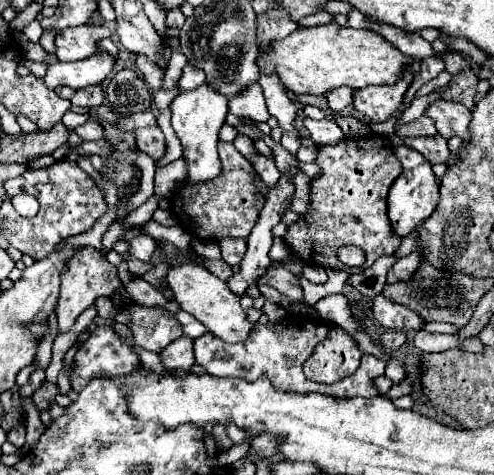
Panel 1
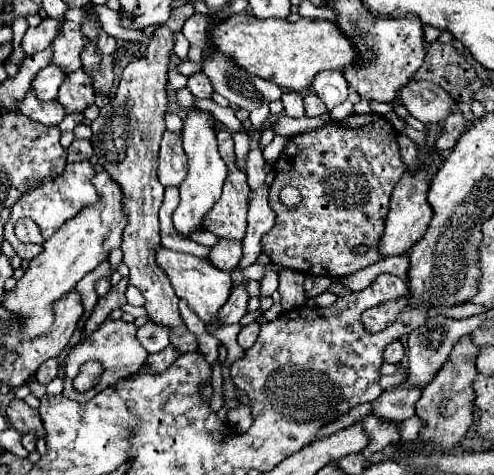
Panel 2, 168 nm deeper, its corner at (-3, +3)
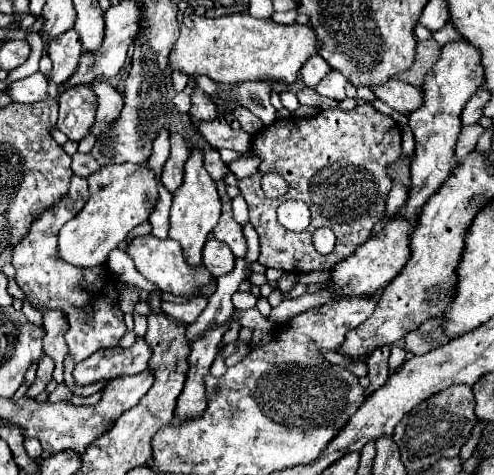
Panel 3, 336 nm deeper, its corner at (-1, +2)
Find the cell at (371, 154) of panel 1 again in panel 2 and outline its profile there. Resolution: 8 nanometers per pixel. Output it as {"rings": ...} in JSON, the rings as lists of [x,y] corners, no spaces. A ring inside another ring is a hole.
{"rings":[[[351,114],[341,122],[329,122],[313,132],[297,134],[289,140],[287,148],[275,162],[275,170],[277,178],[271,184],[269,204],[277,214],[277,222],[271,228],[271,232],[263,236],[263,252],[267,252],[273,262],[305,274],[315,276],[333,274],[333,278],[337,276],[343,278],[383,258],[379,254],[379,240],[383,236],[385,218],[389,212],[389,196],[399,178],[403,176],[403,172],[407,170],[399,152],[397,132],[383,116]],[[285,186],[293,186],[301,192],[301,202],[295,208],[287,208],[279,198],[279,192]],[[357,244],[365,244],[369,248],[367,254],[363,256],[353,254],[351,248]]]}

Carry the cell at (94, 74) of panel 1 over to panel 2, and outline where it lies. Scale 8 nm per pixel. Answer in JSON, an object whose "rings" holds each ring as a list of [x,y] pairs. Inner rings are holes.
{"rings":[[[49,64],[49,66],[45,66],[45,68],[35,76],[31,88],[35,90],[35,94],[37,94],[41,100],[53,100],[53,98],[57,98],[57,88],[63,84],[65,76],[67,76],[67,74],[65,74],[59,66]]]}

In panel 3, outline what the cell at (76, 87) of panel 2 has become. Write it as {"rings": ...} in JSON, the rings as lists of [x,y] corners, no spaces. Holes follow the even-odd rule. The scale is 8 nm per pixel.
{"rings":[[[79,85],[73,89],[67,89],[65,93],[59,93],[59,121],[57,127],[71,139],[81,141],[93,121],[97,111],[97,99],[89,85]]]}

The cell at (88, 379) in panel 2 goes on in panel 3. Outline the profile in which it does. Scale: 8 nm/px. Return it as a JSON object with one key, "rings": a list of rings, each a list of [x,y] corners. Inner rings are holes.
{"rings":[[[137,339],[129,349],[101,349],[97,353],[93,353],[91,357],[87,357],[85,361],[81,361],[73,371],[73,377],[79,385],[89,385],[101,379],[111,379],[111,377],[119,377],[119,375],[133,375],[133,373],[141,373],[147,369],[147,361],[151,359],[151,347],[147,345],[147,341]]]}

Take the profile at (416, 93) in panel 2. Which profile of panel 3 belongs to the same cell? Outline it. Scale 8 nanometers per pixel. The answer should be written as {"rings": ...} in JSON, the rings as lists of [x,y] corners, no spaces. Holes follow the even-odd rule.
{"rings":[[[393,77],[391,81],[381,83],[377,87],[371,87],[371,91],[377,95],[377,99],[381,99],[383,103],[387,103],[389,107],[393,107],[395,111],[399,111],[403,115],[413,113],[423,103],[421,89],[413,87],[409,83],[397,81],[397,77]]]}

